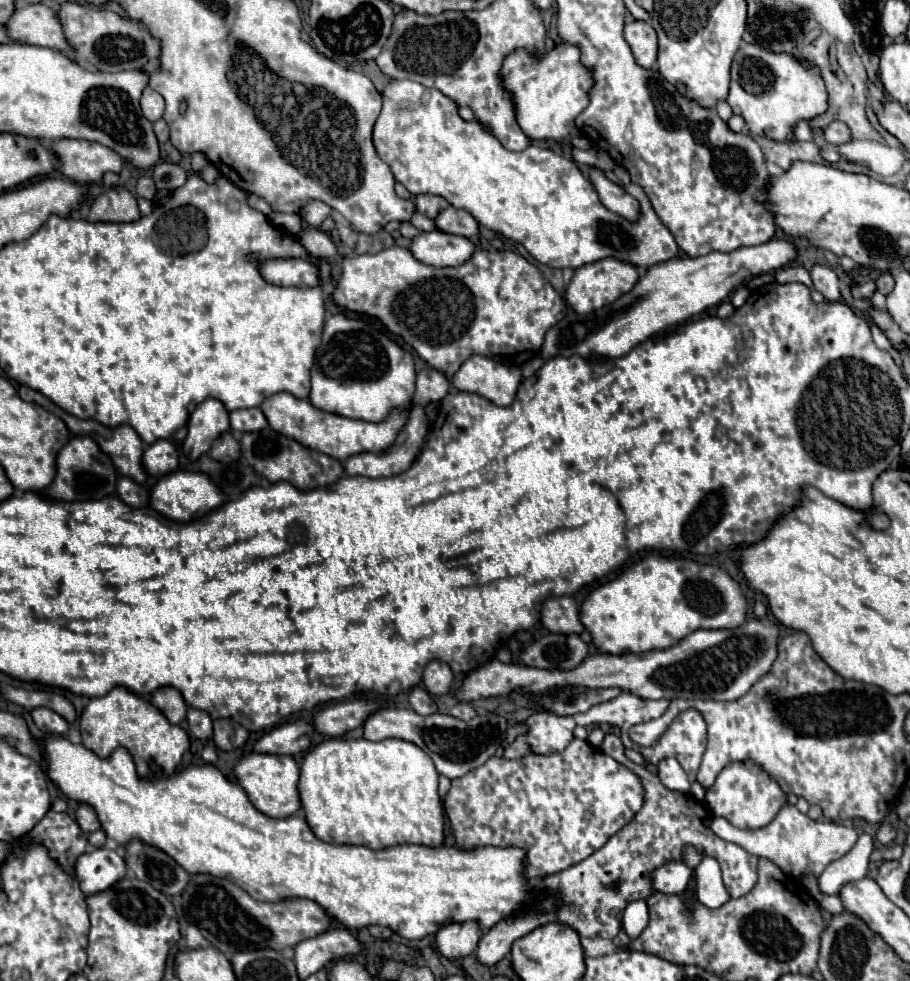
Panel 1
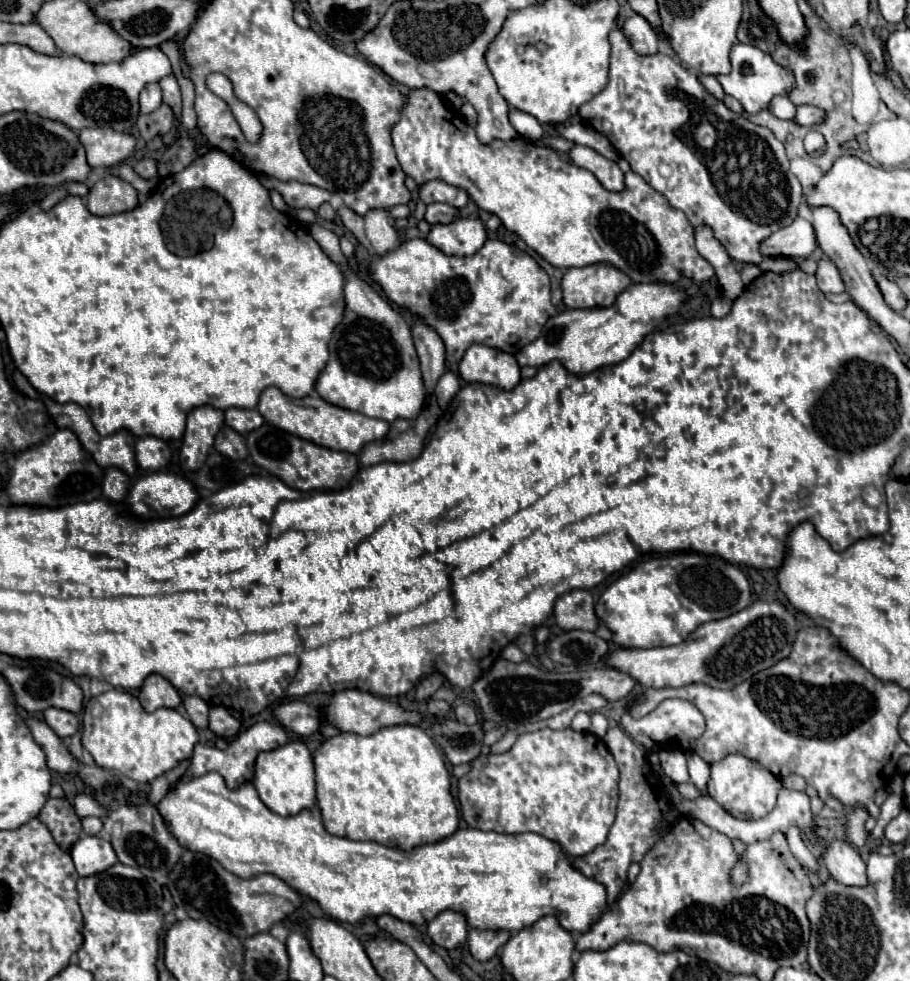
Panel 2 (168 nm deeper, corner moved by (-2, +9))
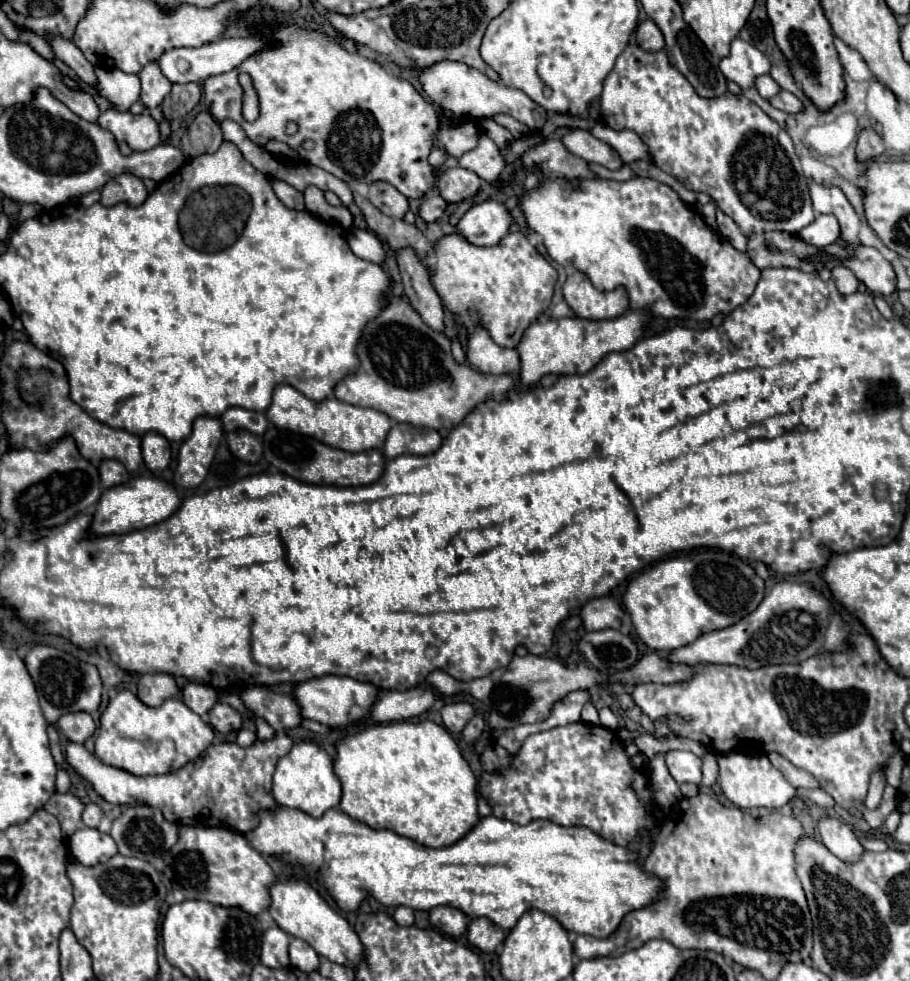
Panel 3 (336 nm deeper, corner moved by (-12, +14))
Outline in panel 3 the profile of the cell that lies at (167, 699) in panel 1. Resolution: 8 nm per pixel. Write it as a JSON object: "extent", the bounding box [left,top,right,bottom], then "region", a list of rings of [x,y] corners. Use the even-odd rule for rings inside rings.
{"extent":[137,674,179,706],"region":[[[145,674],[139,678],[137,696],[147,706],[161,706],[165,700],[179,696],[179,688],[171,674]]]}

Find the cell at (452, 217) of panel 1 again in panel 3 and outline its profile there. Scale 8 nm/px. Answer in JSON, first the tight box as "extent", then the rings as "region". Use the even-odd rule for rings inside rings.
{"extent":[419,194,447,222],"region":[[[433,194],[433,196],[427,196],[427,198],[423,200],[419,214],[421,214],[421,218],[423,218],[425,222],[435,222],[435,220],[443,218],[445,210],[447,210],[447,202],[445,202],[439,194]]]}

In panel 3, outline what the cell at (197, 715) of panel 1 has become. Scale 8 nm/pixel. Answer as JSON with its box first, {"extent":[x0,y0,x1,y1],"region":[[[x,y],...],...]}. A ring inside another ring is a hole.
{"extent":[183,682,217,716],"region":[[[189,682],[183,690],[183,702],[199,716],[207,716],[207,712],[217,704],[217,692],[211,686],[199,684],[199,682]]]}

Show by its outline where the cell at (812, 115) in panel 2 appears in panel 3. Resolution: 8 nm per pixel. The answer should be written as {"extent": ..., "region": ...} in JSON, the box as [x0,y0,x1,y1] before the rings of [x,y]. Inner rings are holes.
{"extent":[771,90,805,114],"region":[[[781,90],[781,92],[771,100],[771,104],[773,104],[775,108],[787,112],[787,114],[799,114],[799,112],[805,110],[803,102],[801,102],[795,94],[791,94],[791,92],[787,92],[787,90]]]}

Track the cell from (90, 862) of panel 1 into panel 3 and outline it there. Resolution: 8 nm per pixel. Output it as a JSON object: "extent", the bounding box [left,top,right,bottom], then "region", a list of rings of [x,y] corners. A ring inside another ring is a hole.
{"extent":[69,826,117,866],"region":[[[83,826],[69,838],[69,852],[83,866],[97,866],[117,854],[117,844],[109,834]]]}

